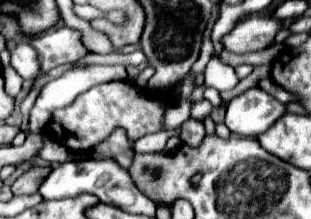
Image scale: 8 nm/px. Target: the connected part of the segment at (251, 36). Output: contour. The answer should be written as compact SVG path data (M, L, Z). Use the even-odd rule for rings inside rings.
M251 17L239 23L229 35L225 35L225 49L233 53L251 53L261 51L273 45L275 35L281 31L283 23L275 17Z

